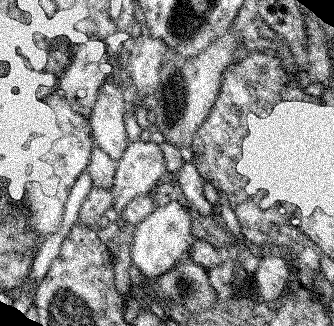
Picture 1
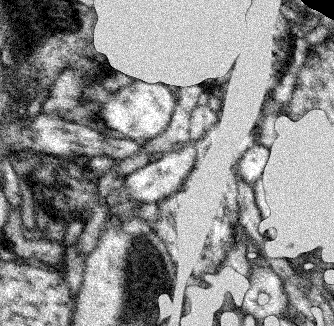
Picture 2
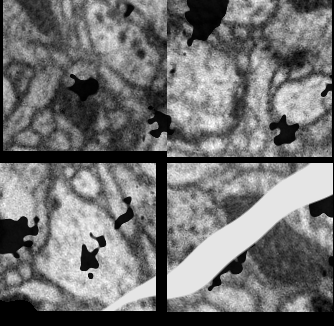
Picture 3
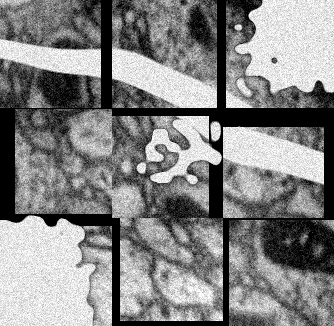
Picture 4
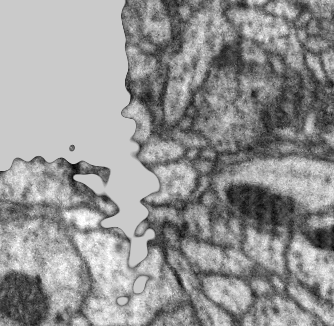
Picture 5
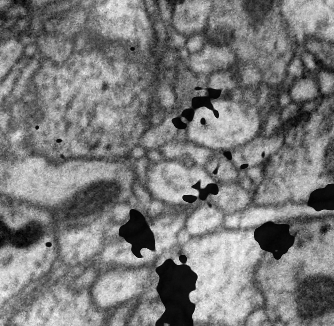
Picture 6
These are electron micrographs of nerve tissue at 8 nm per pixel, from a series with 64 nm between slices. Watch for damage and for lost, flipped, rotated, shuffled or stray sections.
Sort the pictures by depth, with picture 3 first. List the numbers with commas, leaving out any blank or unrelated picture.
3, 2, 5, 6, 1, 4

